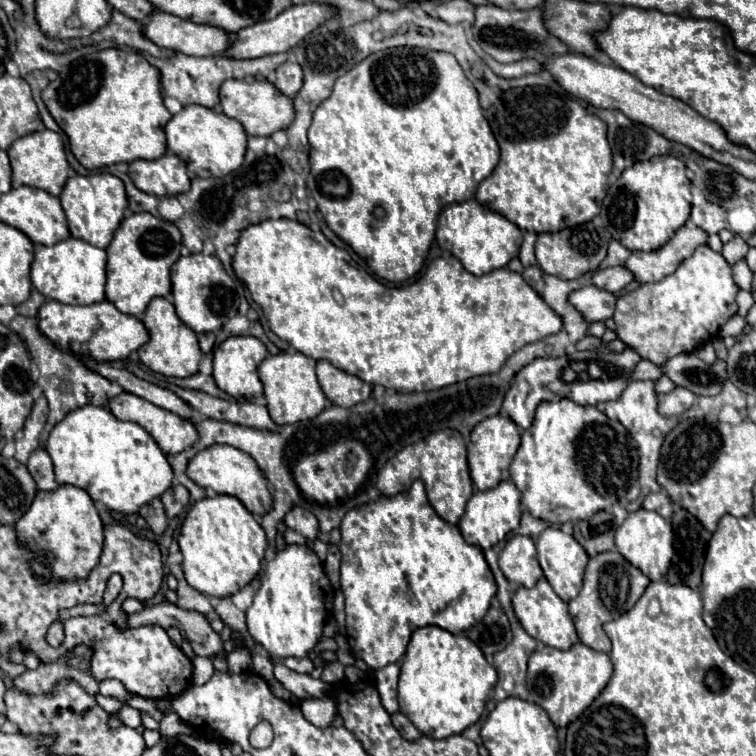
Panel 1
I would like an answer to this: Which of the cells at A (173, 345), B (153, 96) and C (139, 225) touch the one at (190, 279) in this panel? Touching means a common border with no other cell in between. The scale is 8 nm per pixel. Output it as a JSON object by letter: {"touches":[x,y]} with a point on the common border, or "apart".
{"A":{"touches":[179,317]},"B":"apart","C":{"touches":[170,277]}}

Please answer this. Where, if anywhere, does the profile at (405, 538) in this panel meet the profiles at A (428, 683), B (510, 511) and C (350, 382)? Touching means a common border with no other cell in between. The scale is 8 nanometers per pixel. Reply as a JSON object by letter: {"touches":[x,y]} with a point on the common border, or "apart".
{"A":{"touches":[422,627]},"B":{"touches":[467,541]},"C":"apart"}

